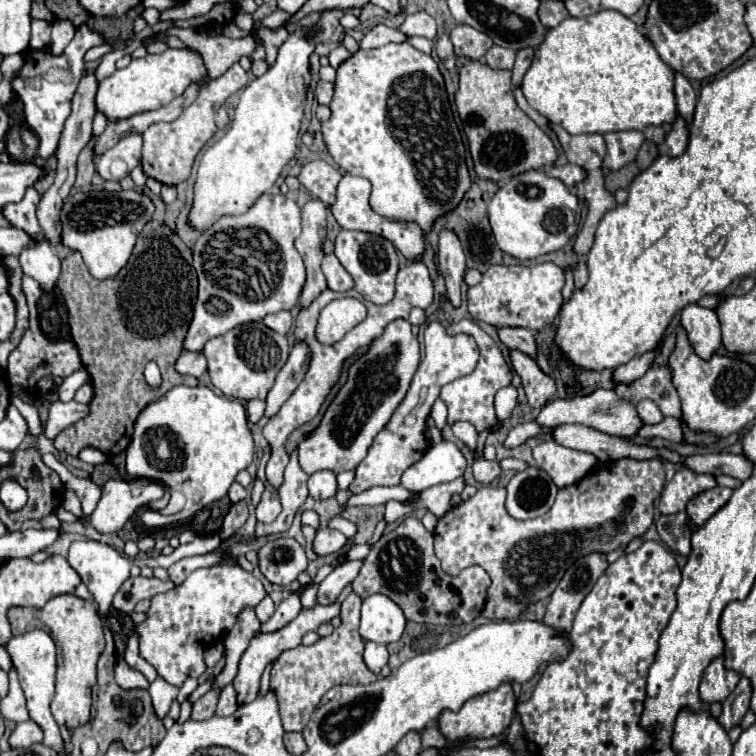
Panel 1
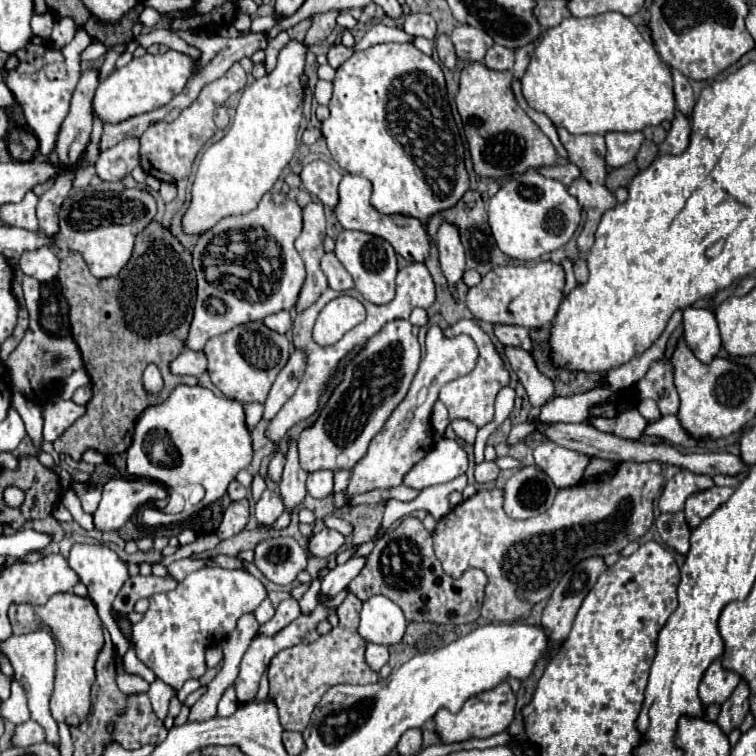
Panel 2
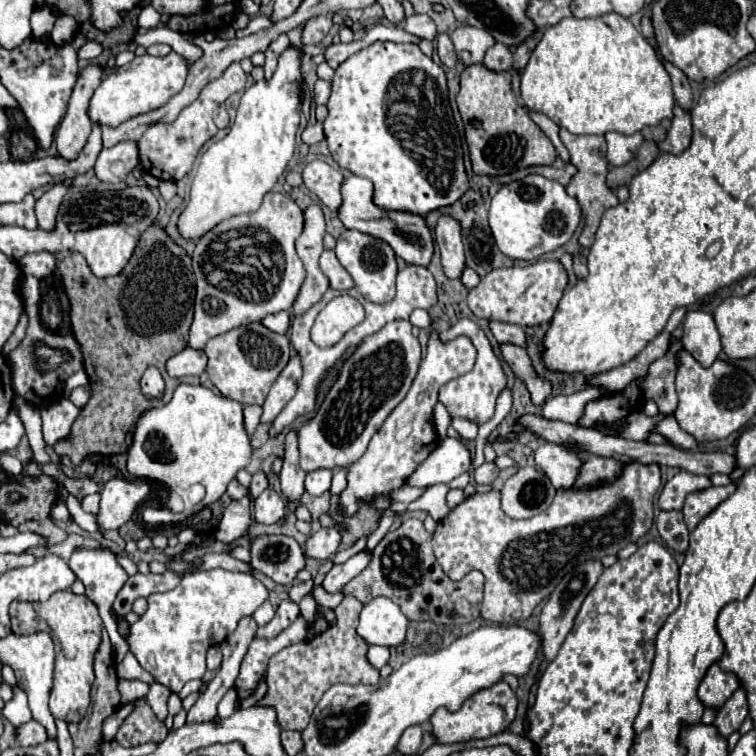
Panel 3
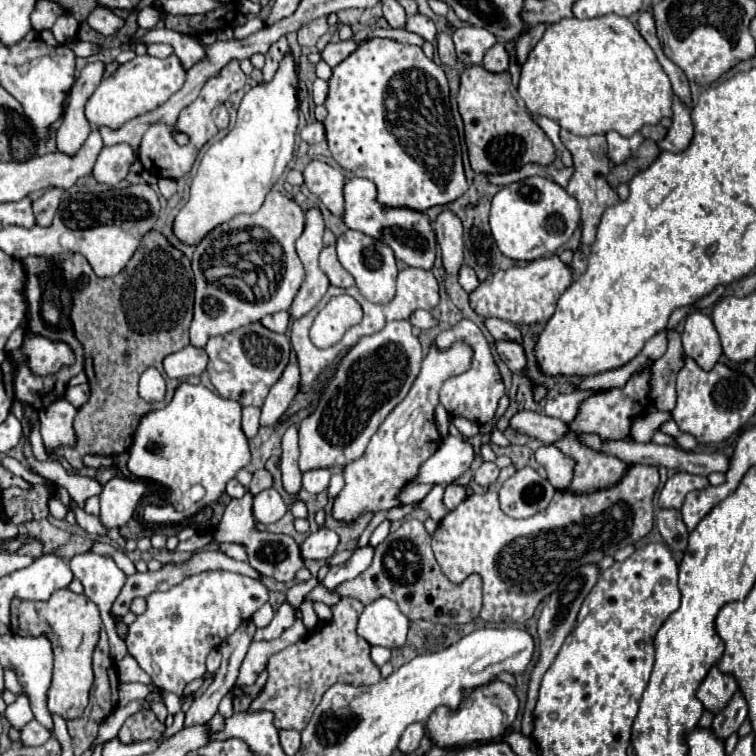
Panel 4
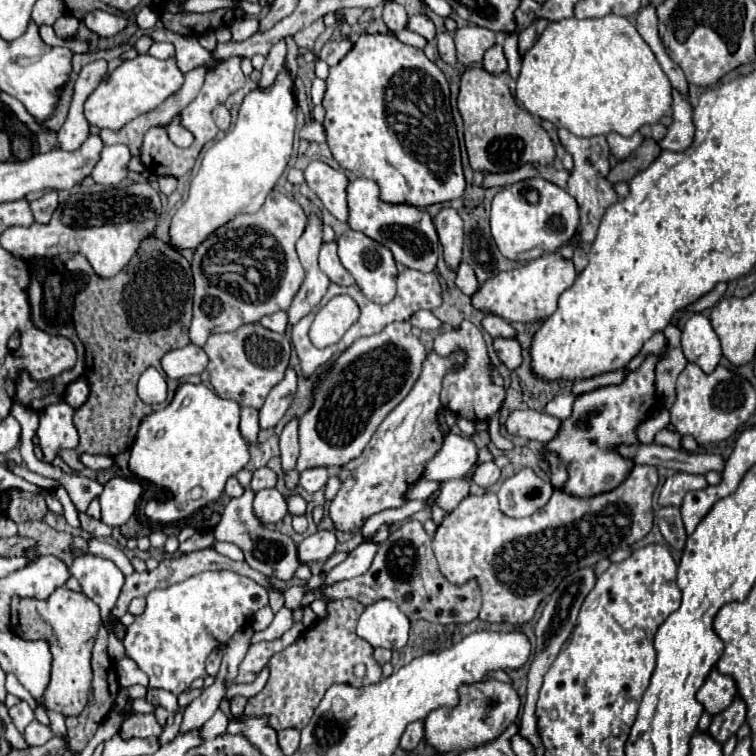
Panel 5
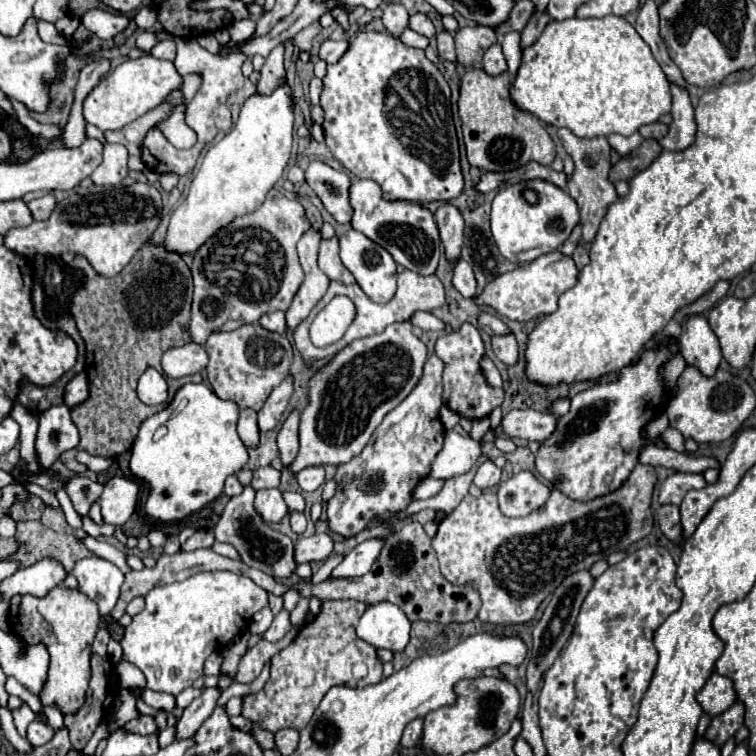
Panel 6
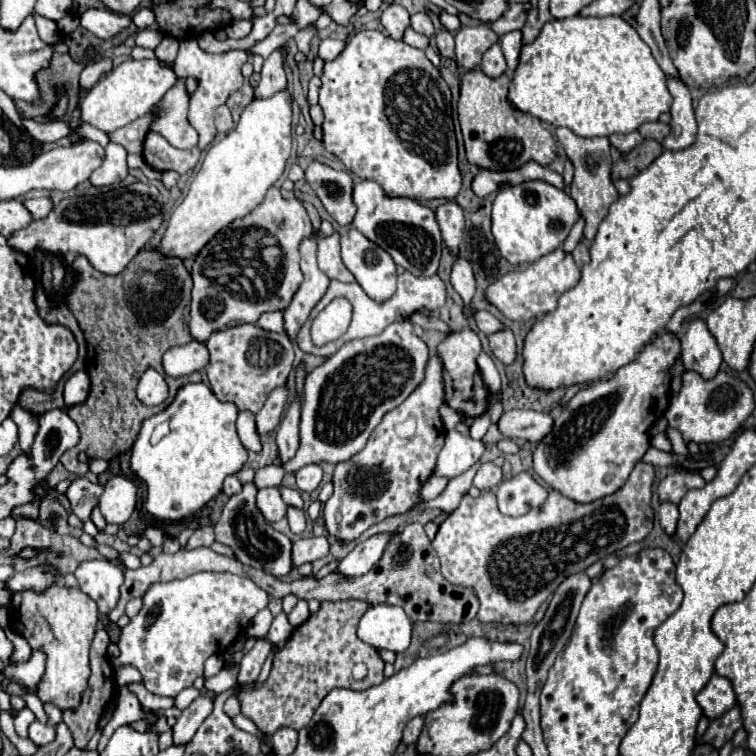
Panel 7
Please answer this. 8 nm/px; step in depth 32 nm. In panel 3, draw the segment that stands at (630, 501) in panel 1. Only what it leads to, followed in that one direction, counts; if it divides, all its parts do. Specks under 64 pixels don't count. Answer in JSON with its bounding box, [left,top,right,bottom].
[432,462,660,624]

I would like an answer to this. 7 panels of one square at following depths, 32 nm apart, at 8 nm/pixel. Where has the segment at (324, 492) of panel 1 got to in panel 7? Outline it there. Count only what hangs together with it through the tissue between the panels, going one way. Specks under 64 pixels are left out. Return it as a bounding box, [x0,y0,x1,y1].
[296,464,322,492]

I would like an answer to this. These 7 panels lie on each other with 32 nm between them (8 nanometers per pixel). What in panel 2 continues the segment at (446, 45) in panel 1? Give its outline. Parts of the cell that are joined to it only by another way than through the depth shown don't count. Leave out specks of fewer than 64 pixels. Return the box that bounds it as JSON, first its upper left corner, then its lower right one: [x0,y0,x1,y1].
[436,34,456,68]

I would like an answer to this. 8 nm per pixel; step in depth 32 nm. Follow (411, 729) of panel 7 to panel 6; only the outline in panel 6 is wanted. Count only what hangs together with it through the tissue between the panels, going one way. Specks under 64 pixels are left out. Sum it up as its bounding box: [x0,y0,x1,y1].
[402,718,422,748]

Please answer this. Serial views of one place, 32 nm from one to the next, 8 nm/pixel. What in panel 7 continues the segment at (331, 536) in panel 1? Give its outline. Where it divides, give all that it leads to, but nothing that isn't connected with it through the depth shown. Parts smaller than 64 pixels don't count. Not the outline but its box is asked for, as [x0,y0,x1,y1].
[292,538,328,568]

